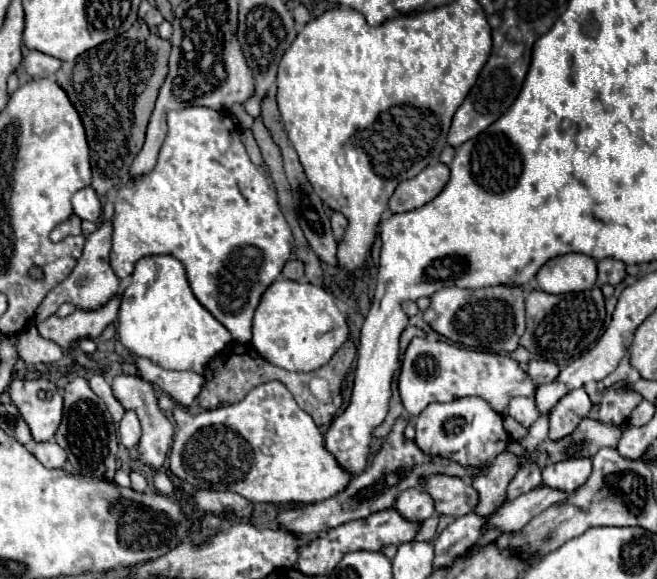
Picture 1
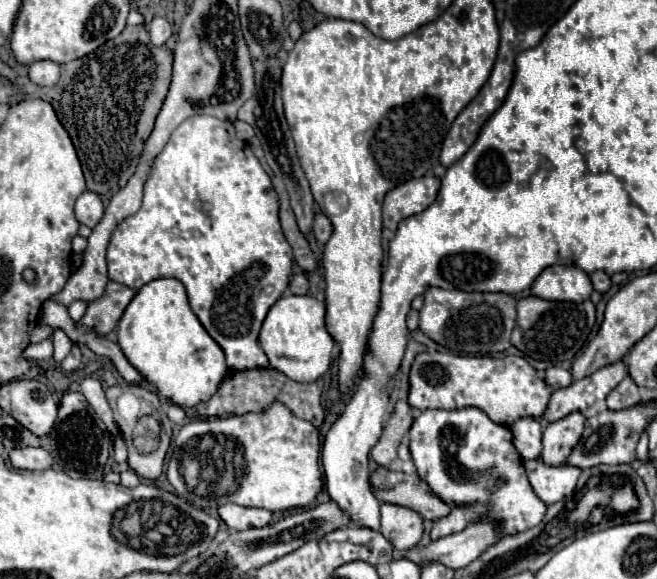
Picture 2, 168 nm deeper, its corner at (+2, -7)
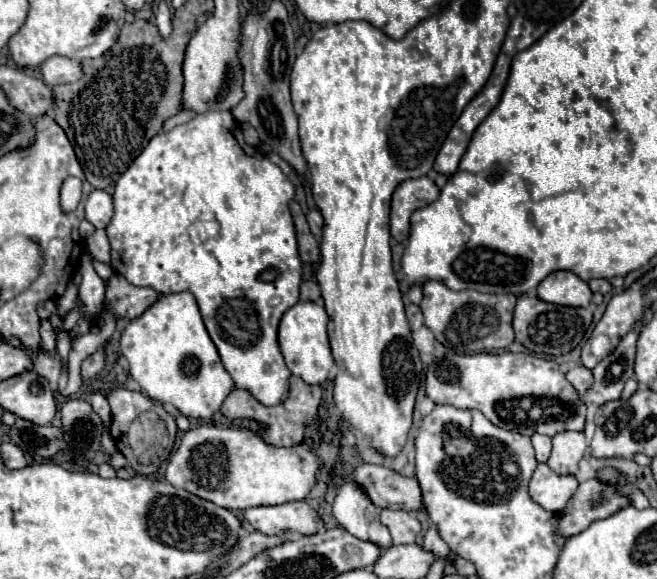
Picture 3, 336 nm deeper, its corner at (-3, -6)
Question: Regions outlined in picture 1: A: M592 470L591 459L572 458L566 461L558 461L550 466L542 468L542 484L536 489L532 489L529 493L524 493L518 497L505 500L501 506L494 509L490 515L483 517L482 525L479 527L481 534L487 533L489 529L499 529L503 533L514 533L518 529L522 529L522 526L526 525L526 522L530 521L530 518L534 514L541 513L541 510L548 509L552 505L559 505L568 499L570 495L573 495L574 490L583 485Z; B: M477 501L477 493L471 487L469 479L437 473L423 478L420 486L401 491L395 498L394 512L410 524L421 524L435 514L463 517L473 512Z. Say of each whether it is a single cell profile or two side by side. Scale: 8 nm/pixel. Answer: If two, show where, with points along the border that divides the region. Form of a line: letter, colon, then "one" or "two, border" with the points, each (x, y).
A: two, border (542, 484), (547, 484), (551, 488), (557, 488), (562, 491), (572, 492)
B: two, border (419, 487), (431, 497), (436, 513)

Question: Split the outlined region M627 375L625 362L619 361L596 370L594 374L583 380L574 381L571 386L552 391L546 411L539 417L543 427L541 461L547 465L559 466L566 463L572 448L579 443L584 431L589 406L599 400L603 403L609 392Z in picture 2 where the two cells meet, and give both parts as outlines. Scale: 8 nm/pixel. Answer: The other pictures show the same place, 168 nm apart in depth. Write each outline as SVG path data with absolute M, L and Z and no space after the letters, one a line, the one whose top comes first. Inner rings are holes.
M619 361L599 368L583 380L574 381L571 386L552 391L546 411L538 421L544 428L575 410L587 414L587 408L597 400L603 403L604 398L626 375L625 362Z
M575 410L543 428L541 461L559 466L566 463L572 448L579 443L587 414Z

